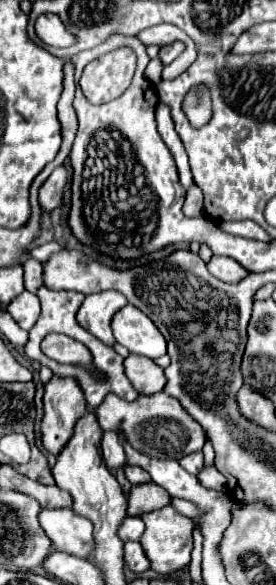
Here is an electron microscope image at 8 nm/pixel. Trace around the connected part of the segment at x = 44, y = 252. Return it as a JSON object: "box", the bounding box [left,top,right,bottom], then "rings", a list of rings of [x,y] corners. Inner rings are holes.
{"box":[31,241,63,261],"rings":[[[51,241],[51,243],[45,243],[45,245],[41,245],[41,247],[33,247],[31,249],[31,255],[35,257],[35,259],[39,259],[39,261],[47,261],[49,257],[51,257],[51,253],[57,253],[57,251],[61,251],[63,247],[57,243],[57,241]]]}

